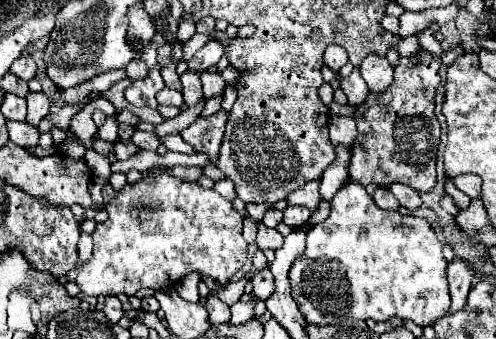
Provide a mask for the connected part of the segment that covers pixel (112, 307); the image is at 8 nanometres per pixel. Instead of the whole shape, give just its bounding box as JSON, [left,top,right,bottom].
[104,296,124,322]

